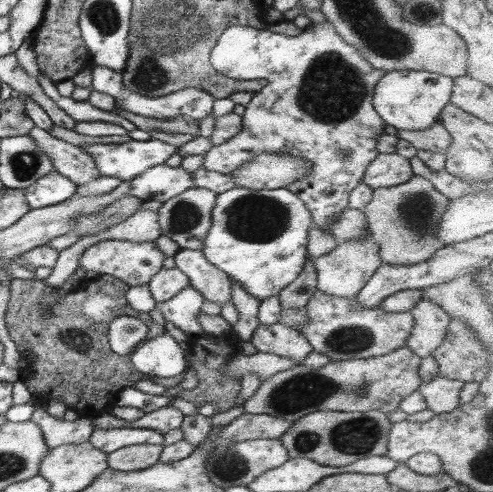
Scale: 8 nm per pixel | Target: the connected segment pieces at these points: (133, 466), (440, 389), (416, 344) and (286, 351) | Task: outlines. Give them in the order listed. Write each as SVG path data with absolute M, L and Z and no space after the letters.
M134 444L108 453L107 463L110 468L116 470L126 472L142 470L156 464L163 450L163 445Z
M437 375L423 383L418 391L425 398L428 410L434 411L435 414L442 414L460 406L459 394L464 384L464 382Z
M421 299L409 312L415 324L407 346L422 359L431 356L442 345L451 318L430 300Z
M270 324L270 326L259 325L254 330L254 335L249 341L254 345L258 352L278 354L290 358L297 365L302 365L306 356L312 351L312 345L306 338L298 334L296 330L280 324Z

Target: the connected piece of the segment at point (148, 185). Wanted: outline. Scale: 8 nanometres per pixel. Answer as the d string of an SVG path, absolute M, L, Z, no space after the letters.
M164 164L151 166L130 180L130 193L142 200L166 202L195 186L193 173Z

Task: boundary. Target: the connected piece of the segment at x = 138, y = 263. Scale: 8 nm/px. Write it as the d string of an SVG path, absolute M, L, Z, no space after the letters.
M101 240L89 246L80 256L79 266L84 272L108 274L125 282L126 286L149 284L152 277L162 268L164 253L156 247L156 243L136 243L123 240Z

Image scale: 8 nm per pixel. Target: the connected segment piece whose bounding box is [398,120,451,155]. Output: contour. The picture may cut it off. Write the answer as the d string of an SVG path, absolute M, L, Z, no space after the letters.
M439 120L426 130L398 130L398 138L407 140L417 150L447 154L451 145L451 134Z

